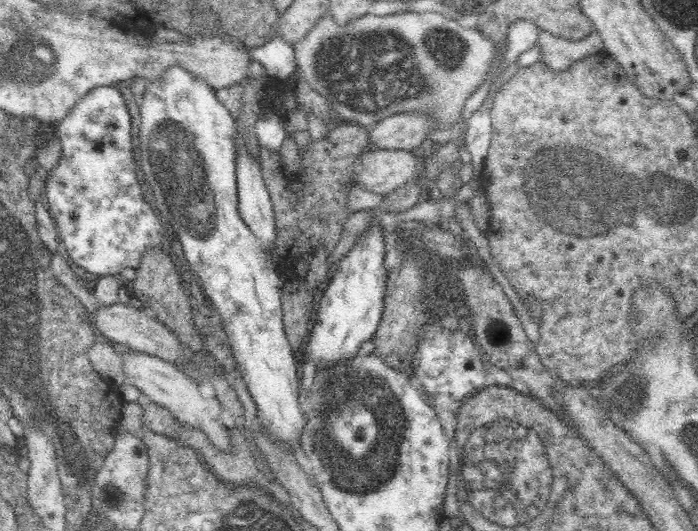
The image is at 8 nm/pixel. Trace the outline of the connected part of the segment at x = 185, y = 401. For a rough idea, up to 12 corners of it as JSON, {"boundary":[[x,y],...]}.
{"boundary":[[120,355],[124,376],[183,426],[232,452],[220,403],[158,355]]}

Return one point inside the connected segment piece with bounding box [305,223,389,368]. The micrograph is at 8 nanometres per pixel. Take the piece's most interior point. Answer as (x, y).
(350, 306)

